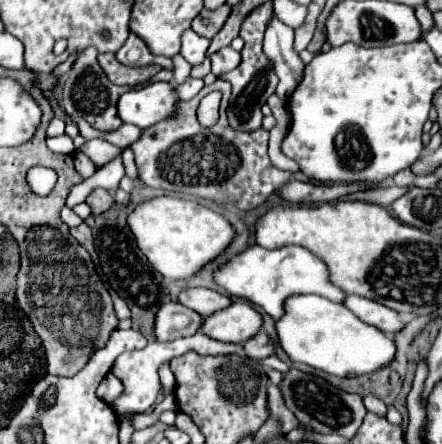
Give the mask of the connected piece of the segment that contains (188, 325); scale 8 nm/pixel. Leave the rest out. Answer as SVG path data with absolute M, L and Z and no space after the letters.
M169 302L163 304L157 314L155 334L159 342L167 342L167 340L195 334L201 328L201 324L203 324L201 314L195 314L195 310L185 308L183 304Z

